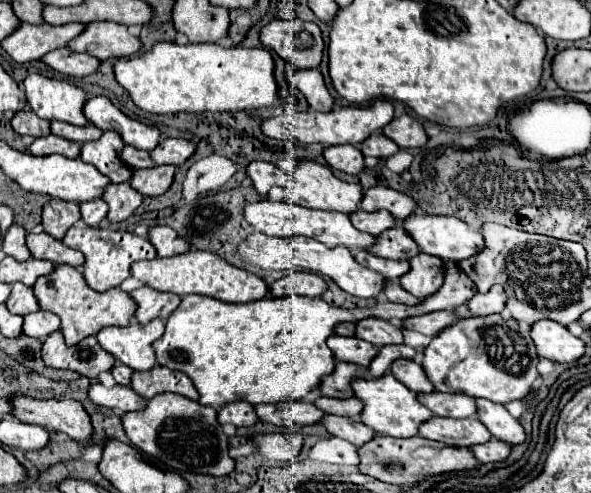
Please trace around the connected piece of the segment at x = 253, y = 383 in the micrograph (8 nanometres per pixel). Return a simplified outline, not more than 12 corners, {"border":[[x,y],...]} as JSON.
{"border":[[452,266],[406,306],[184,296],[152,348],[204,406],[302,400],[336,322],[466,304]]}

